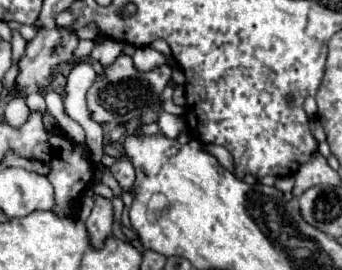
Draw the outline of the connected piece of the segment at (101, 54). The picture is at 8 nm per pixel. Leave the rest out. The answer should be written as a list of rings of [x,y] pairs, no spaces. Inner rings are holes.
[[[108,38],[100,46],[96,46],[96,60],[102,62],[102,66],[110,66],[118,58],[118,54],[122,52],[122,48],[124,48],[122,42]]]

